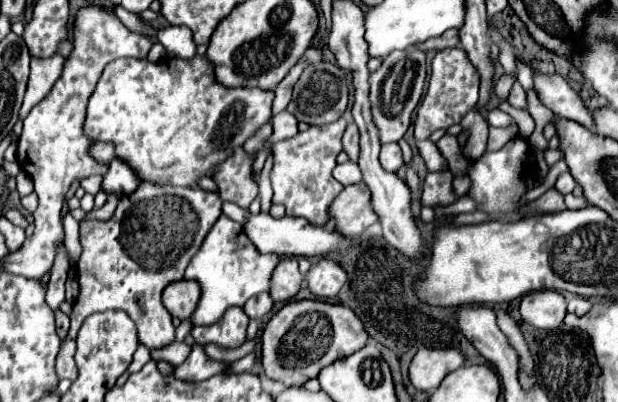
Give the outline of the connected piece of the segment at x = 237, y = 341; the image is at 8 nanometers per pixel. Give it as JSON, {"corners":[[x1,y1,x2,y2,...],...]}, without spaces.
{"corners":[[231,307,225,311,225,315,207,327,193,327,191,335,199,345,205,343,217,343,221,347,239,347,245,343,245,331,247,331,249,317,241,307]]}

